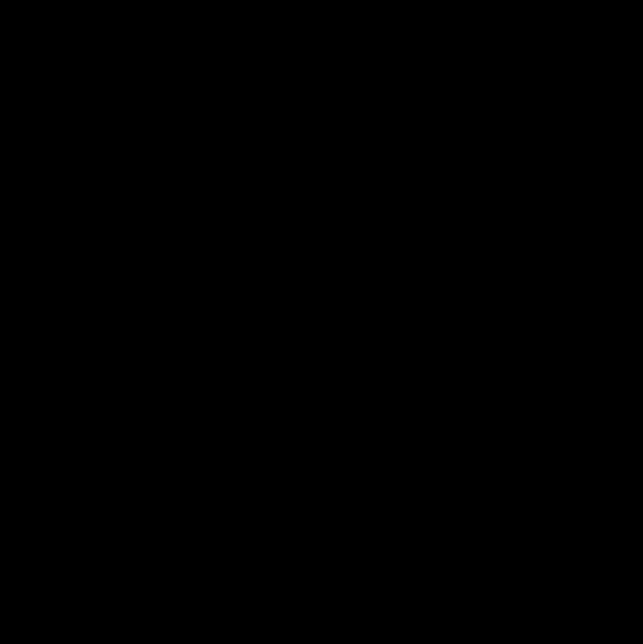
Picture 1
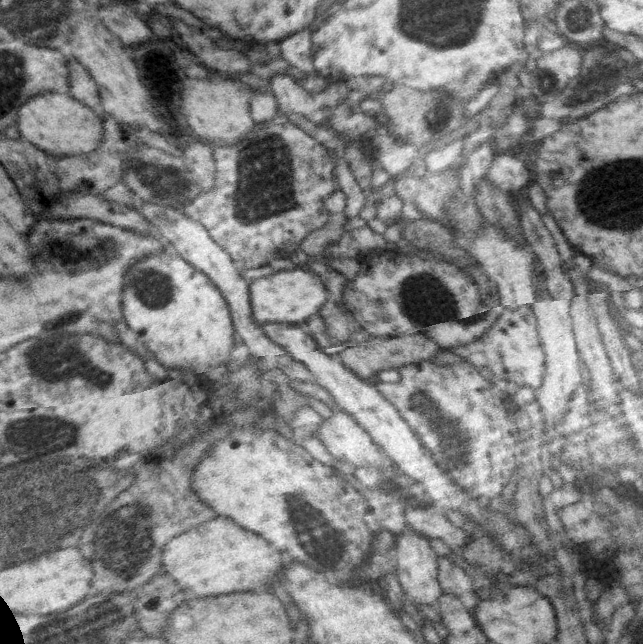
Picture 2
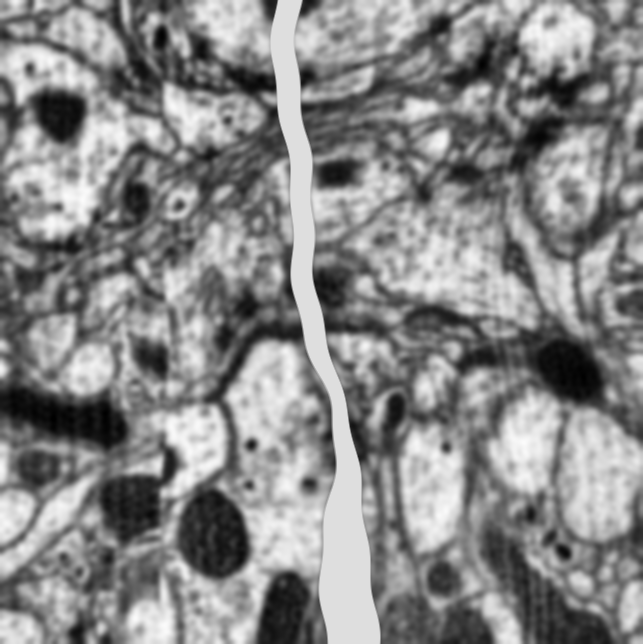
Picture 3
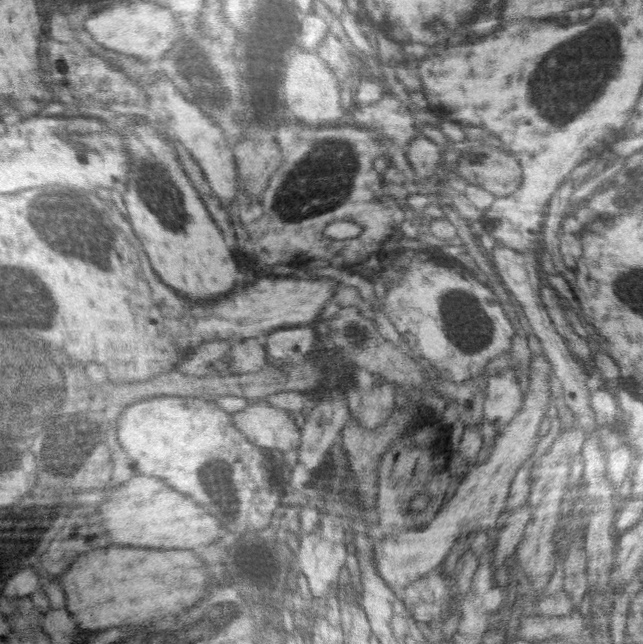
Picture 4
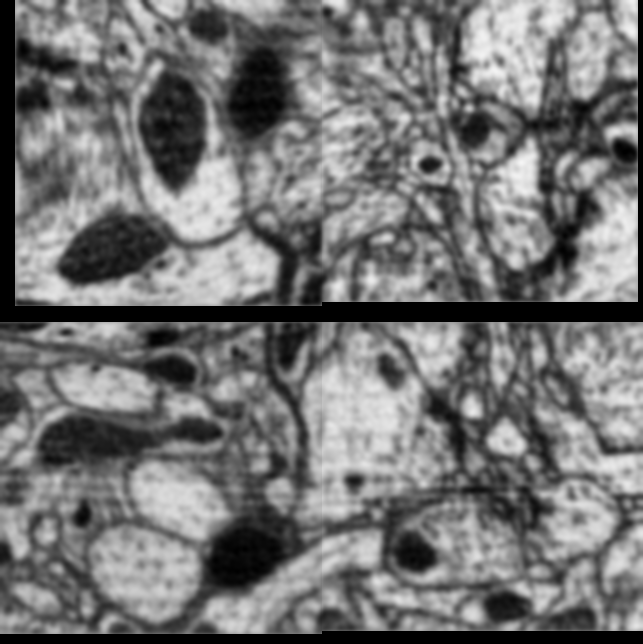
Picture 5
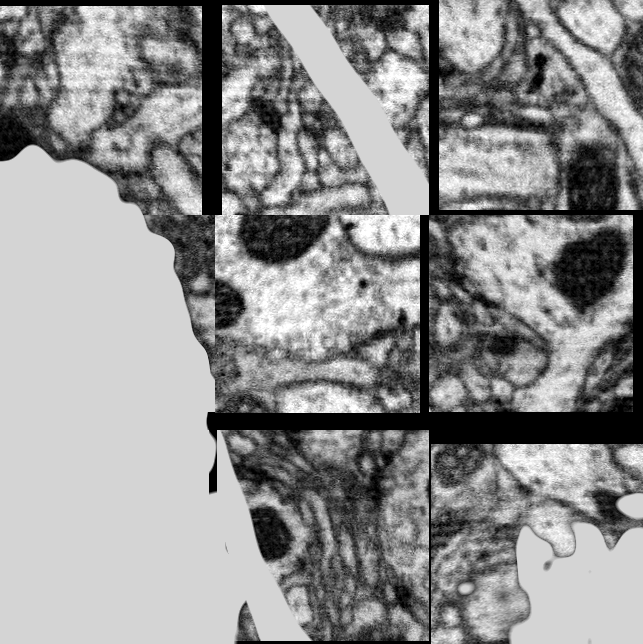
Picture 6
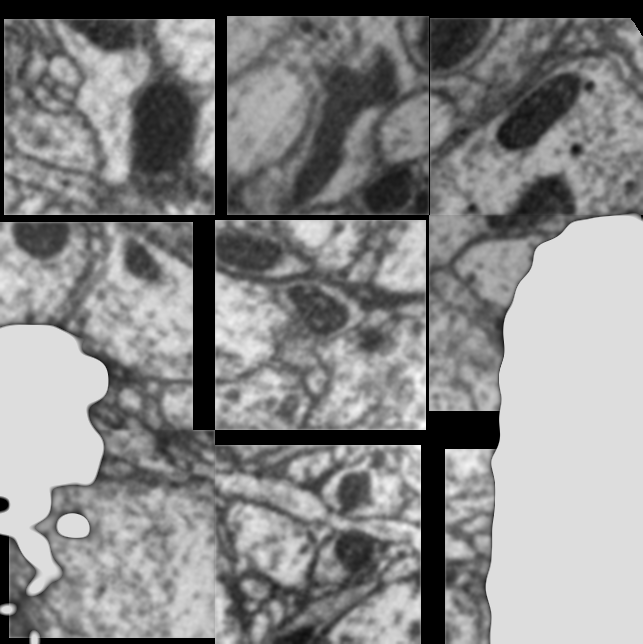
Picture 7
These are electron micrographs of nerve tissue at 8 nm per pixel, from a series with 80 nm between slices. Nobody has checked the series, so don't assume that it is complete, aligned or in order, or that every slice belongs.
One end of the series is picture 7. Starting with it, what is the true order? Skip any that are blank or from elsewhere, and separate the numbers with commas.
7, 5, 3, 6, 4, 2

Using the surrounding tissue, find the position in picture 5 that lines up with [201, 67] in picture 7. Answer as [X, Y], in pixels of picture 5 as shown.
[191, 559]

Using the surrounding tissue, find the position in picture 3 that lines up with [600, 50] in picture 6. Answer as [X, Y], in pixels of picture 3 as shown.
[43, 507]

